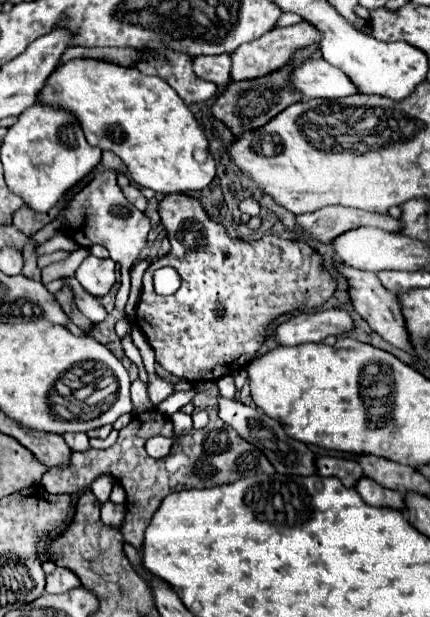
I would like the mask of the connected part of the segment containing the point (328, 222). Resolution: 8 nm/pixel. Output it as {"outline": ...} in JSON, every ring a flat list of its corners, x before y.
{"outline":[[325,206,309,214,299,214,295,216,295,220,315,240,325,244,331,242,335,236,359,226,375,226,389,232,399,230,397,220,391,218,389,214,371,214,357,208,347,208,347,206]]}

